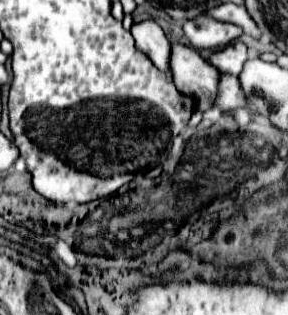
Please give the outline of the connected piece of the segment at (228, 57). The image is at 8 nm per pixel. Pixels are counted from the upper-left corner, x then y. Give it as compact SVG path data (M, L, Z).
M234 42L234 44L228 44L226 48L220 48L220 50L212 52L210 62L220 72L228 72L228 74L238 76L238 72L242 72L242 64L248 58L246 52L248 52L248 48L242 42Z

